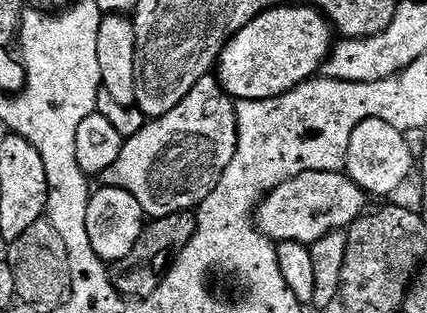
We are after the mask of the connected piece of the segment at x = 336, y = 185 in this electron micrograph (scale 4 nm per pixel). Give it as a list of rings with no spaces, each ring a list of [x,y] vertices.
[[[302,172],[265,194],[254,211],[254,225],[273,243],[314,243],[332,231],[343,231],[357,222],[370,206],[369,195],[347,173]]]

